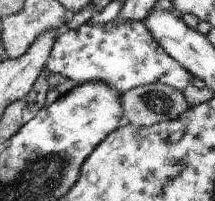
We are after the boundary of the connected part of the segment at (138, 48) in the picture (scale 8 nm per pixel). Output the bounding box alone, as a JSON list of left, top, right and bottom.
[46,18,195,96]

